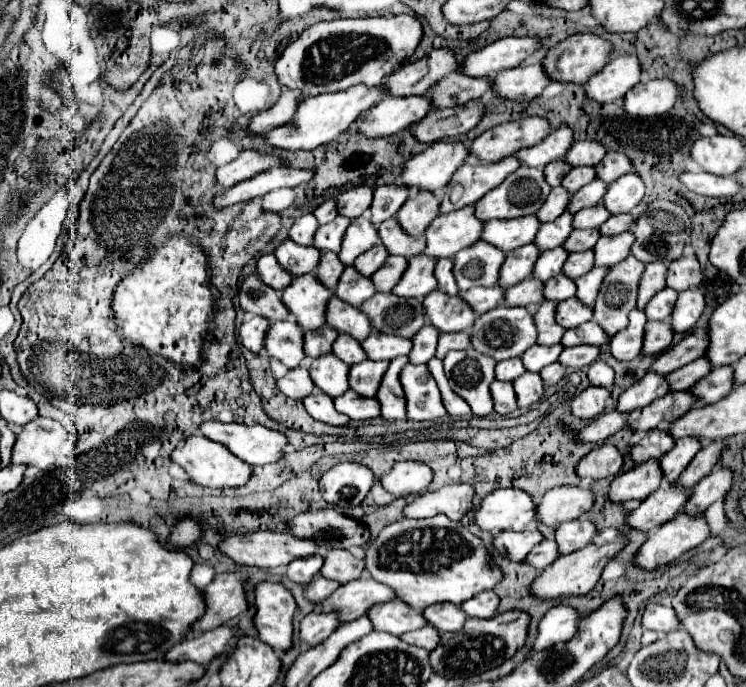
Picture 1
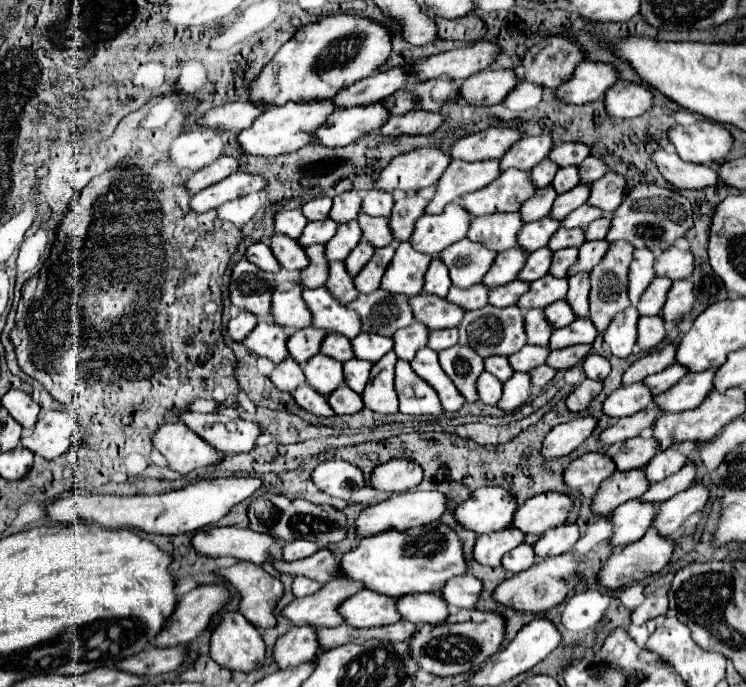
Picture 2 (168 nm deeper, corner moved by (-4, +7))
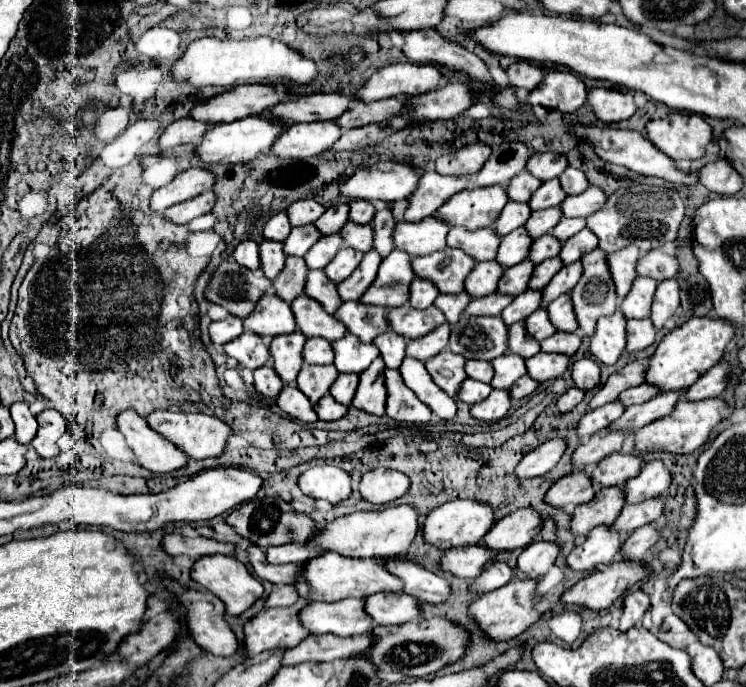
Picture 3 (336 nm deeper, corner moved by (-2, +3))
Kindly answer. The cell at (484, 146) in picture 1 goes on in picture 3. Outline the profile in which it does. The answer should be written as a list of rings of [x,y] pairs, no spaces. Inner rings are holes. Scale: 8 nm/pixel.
[[[470,144],[458,152],[440,156],[434,162],[434,168],[442,176],[470,176],[484,166],[490,152],[492,150],[486,144]]]

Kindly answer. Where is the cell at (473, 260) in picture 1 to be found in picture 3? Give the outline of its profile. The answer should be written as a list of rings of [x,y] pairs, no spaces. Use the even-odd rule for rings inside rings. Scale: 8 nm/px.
[[[444,248],[440,252],[412,258],[412,270],[416,276],[430,280],[442,294],[458,294],[464,290],[464,278],[476,262],[456,248]]]

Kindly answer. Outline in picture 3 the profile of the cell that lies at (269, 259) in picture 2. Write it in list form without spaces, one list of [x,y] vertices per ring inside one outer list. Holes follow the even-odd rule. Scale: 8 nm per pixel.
[[[244,240],[234,248],[234,260],[240,266],[246,266],[250,270],[258,270],[260,268],[260,254],[258,254],[258,244],[252,240]]]

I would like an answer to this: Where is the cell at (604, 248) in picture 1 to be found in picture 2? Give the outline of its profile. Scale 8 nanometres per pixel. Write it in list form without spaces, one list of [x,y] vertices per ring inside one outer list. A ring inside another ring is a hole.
[[[596,240],[596,242],[586,242],[580,248],[580,256],[578,262],[574,264],[574,268],[570,268],[570,276],[574,272],[590,272],[608,252],[610,244],[606,240]]]

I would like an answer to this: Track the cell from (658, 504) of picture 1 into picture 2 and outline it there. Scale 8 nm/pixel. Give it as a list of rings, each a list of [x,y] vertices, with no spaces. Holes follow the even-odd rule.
[[[640,498],[618,506],[612,512],[612,522],[614,522],[612,544],[626,546],[630,542],[640,540],[646,534],[646,530],[652,526],[656,514],[658,514],[658,504],[642,502]]]

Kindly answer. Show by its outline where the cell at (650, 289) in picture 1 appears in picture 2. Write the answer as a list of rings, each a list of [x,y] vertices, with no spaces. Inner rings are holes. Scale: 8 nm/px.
[[[646,250],[634,252],[634,264],[630,264],[630,302],[636,306],[642,298],[642,292],[650,286],[650,282],[656,278],[654,272],[656,256]]]

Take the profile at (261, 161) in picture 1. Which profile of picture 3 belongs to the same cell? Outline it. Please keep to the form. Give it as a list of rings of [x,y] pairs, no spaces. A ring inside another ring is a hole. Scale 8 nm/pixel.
[[[190,168],[180,172],[166,186],[154,190],[150,196],[150,208],[162,214],[166,208],[196,198],[208,190],[212,190],[212,174],[206,172],[204,168]]]

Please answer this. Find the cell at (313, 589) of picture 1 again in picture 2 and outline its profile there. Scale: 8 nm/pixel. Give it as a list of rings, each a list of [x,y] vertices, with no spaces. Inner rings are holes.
[[[296,576],[296,578],[294,578],[294,584],[292,584],[292,592],[294,592],[296,598],[314,594],[314,592],[318,592],[318,588],[322,588],[320,582],[310,580],[310,578],[304,578],[304,576]]]

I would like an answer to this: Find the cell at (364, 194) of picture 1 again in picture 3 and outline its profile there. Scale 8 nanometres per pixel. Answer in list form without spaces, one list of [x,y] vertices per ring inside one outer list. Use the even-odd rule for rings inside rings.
[[[332,204],[318,220],[316,228],[320,234],[336,234],[348,220],[348,204]]]

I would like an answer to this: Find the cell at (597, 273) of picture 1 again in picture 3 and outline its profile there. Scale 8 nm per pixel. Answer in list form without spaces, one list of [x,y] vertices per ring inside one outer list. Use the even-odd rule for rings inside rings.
[[[568,294],[556,298],[548,308],[550,322],[560,332],[574,332],[576,330],[576,316],[572,316],[572,306],[568,304]]]

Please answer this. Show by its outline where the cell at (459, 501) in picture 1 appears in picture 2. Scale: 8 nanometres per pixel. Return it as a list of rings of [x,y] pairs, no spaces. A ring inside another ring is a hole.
[[[412,490],[412,492],[402,492],[402,494],[392,494],[388,500],[366,508],[358,520],[356,520],[356,528],[360,536],[372,536],[384,530],[408,530],[414,526],[422,526],[422,524],[430,524],[434,520],[438,520],[448,506],[448,498],[446,494],[438,492],[438,490],[430,490],[430,492],[422,492],[422,490]]]

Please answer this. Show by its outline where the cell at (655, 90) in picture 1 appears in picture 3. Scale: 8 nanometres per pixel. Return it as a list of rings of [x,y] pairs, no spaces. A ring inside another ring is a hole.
[[[614,88],[588,90],[586,102],[592,106],[598,120],[612,124],[630,118],[636,112],[636,104],[630,92],[618,92]]]

